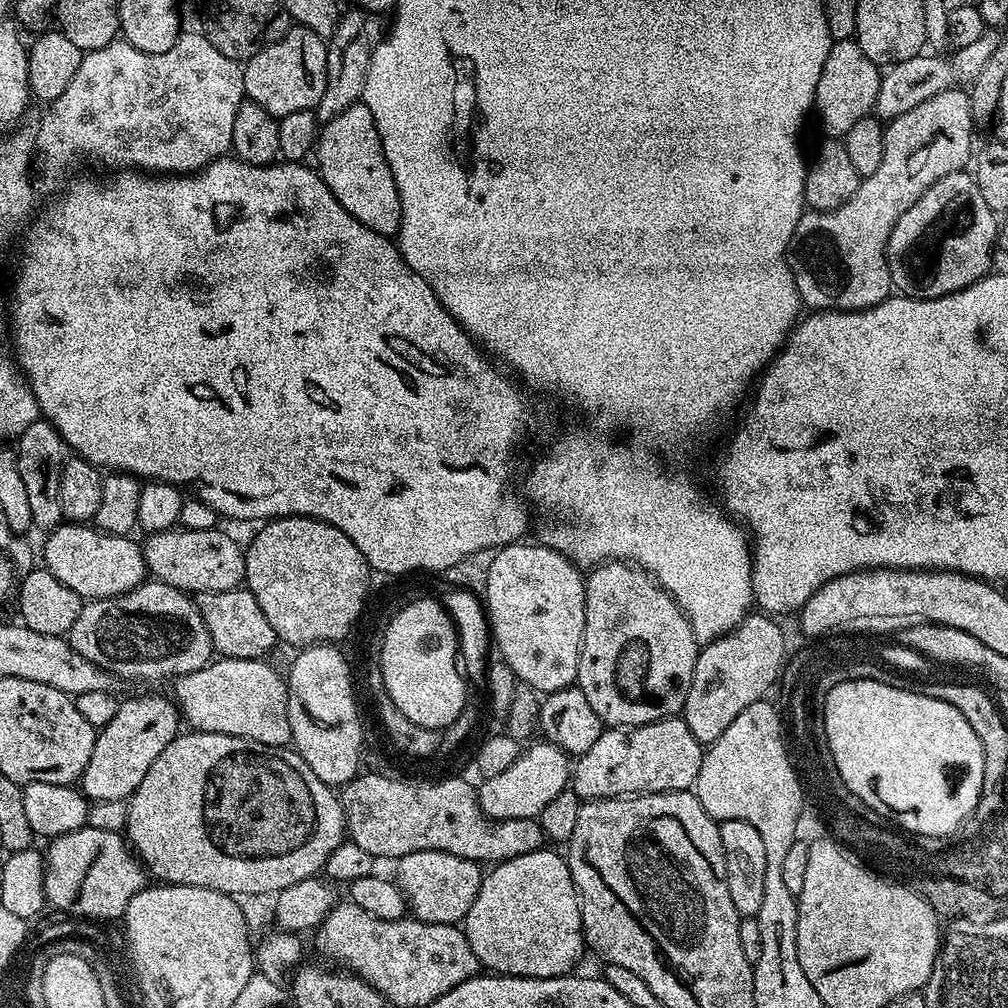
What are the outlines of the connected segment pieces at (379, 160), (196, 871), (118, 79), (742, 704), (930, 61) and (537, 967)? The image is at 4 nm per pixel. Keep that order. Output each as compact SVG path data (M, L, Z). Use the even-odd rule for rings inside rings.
M364 103L350 106L321 127L320 139L317 140L314 149L314 164L320 177L334 194L334 198L338 198L340 205L350 214L354 214L358 222L370 226L370 230L389 238L399 233L402 202L398 198L398 186L394 182L394 174L390 174L390 166L382 150L382 138L378 134L378 126L374 126L374 114L370 114L370 110Z
M188 730L183 734L178 734L170 742L170 746L166 746L166 750L162 750L162 754L158 754L158 758L154 758L154 766L150 766L150 770L146 770L146 778L142 778L142 782L138 786L138 790L134 790L134 794L129 796L126 803L128 806L128 822L126 825L126 839L133 852L140 858L140 863L144 865L149 873L152 872L157 877L157 881L166 884L189 884L190 886L202 886L203 888L213 888L219 892L224 892L227 896L240 898L244 896L268 896L286 890L286 886L294 886L294 882L302 882L308 876L317 875L323 869L326 858L330 858L330 854L334 854L334 850L339 844L344 843L346 839L346 825L344 822L344 807L340 804L340 797L329 785L322 782L322 778L318 778L318 774L314 774L314 770L310 770L310 766L306 766L306 762L299 756L295 750L289 750L284 746L273 746L271 744L259 744L254 742L247 736L231 736L230 734L222 734L218 730Z
M185 31L176 39L174 46L170 46L170 50L162 54L146 54L130 46L128 40L117 38L111 40L106 46L102 46L102 50L84 53L74 78L70 78L70 86L66 86L66 90L62 90L62 94L58 94L58 98L51 101L50 106L45 107L48 109L45 110L44 117L39 117L36 126L35 155L39 159L41 156L45 166L53 168L56 172L62 171L67 164L72 164L83 156L92 160L97 152L101 162L106 167L112 168L108 170L143 170L148 174L191 174L201 171L207 164L220 159L221 156L229 155L234 134L234 114L238 112L238 106L244 103L245 99L243 67L237 61L226 58L226 54L222 54L222 50L218 50L218 46L210 43L199 31Z
M749 614L732 632L709 640L697 651L694 662L694 678L686 694L682 719L690 726L690 734L698 738L702 746L713 744L726 726L754 702L765 699L772 683L781 679L786 663L784 632L768 614Z
M986 30L970 46L949 51L949 56L921 54L891 65L880 78L875 115L887 122L895 116L906 114L906 110L914 110L914 106L922 106L922 102L926 102L926 98L934 98L934 94L942 94L948 88L971 85L972 80L978 78L982 66L990 62L990 57L999 46L1000 37L999 31Z
M541 850L503 860L485 875L480 883L478 898L464 916L462 927L470 942L470 950L485 969L501 976L529 976L554 978L567 976L586 952L584 927L580 913L580 895L572 881L568 861L556 852Z

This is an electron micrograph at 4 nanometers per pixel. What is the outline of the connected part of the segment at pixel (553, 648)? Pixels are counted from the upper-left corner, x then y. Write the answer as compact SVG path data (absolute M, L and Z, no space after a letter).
M513 542L505 548L495 549L493 556L496 557L489 562L488 573L484 576L482 603L487 611L495 651L500 651L497 652L499 659L506 661L514 670L519 683L529 684L535 692L547 694L576 684L586 622L585 577L567 556L548 547L547 543L524 543Z

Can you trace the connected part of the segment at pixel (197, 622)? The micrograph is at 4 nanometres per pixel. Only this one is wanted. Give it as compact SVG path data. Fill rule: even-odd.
M155 578L121 596L87 601L81 607L78 618L74 618L74 626L67 632L66 639L68 647L78 650L78 654L98 666L101 672L113 677L121 676L124 680L179 678L206 667L214 656L210 630L206 630L206 622L202 622L195 599L189 593Z

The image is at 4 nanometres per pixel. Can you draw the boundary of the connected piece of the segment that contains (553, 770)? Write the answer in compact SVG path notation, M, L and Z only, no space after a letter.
M532 742L527 745L521 751L519 758L514 762L514 766L509 766L508 769L502 770L502 774L494 774L493 776L487 777L483 781L484 785L479 785L478 795L480 798L480 805L482 810L488 816L490 820L509 820L510 818L536 818L539 817L542 810L546 810L546 806L550 806L550 802L554 802L554 798L558 798L558 794L562 794L566 791L570 784L570 757L567 752L563 752L557 744L551 744L549 742L541 742L542 744L536 744Z

